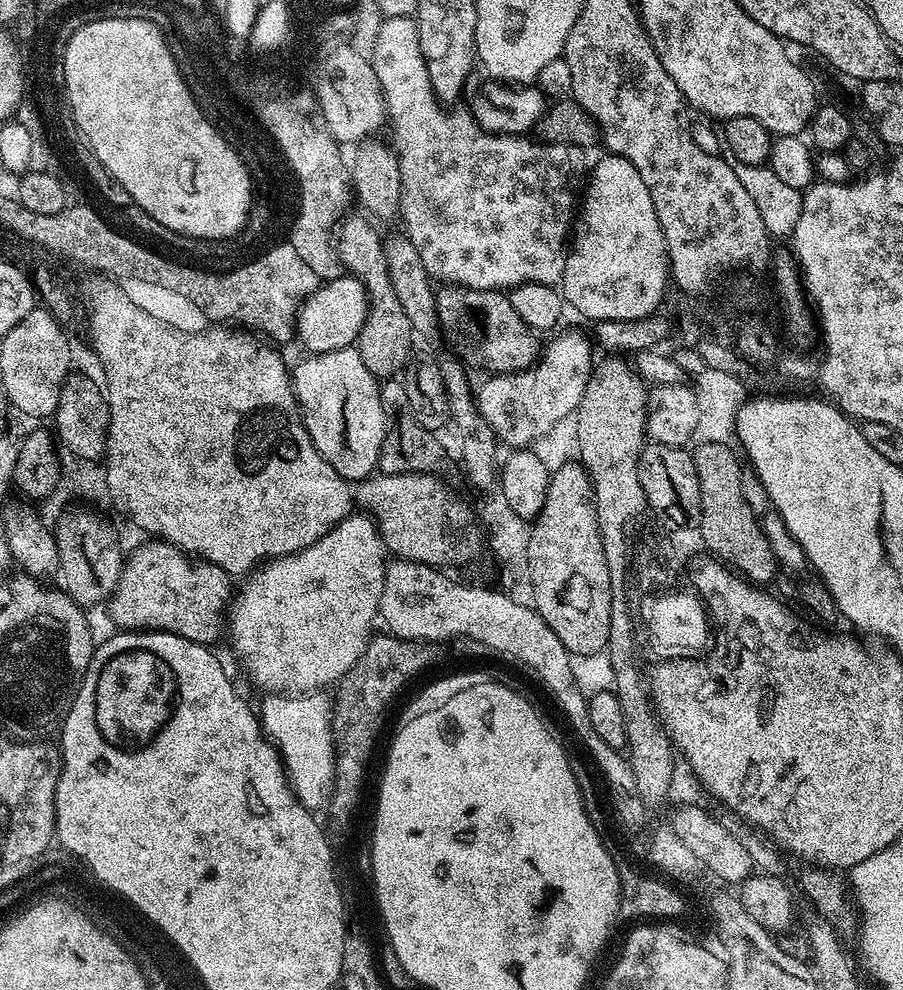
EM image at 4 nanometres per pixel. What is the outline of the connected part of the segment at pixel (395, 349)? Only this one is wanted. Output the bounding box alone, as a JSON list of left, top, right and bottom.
[334,214,414,378]

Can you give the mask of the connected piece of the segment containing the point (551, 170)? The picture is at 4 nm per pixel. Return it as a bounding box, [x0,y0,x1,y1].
[370,16,584,291]

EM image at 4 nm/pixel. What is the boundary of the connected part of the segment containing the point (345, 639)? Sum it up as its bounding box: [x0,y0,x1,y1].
[226,514,386,694]

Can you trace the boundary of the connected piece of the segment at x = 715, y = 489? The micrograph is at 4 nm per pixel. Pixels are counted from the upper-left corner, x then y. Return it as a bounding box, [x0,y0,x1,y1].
[691,441,778,585]

